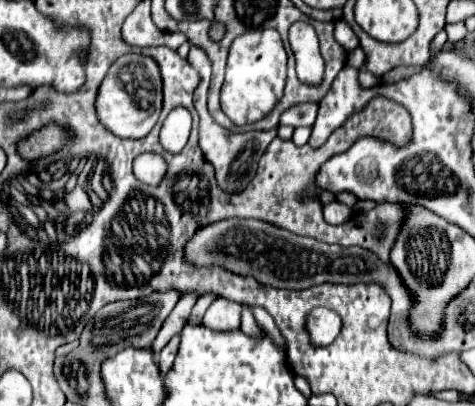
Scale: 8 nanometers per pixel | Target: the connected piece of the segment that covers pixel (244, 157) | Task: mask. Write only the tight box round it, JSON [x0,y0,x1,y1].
[188,47,276,195]

